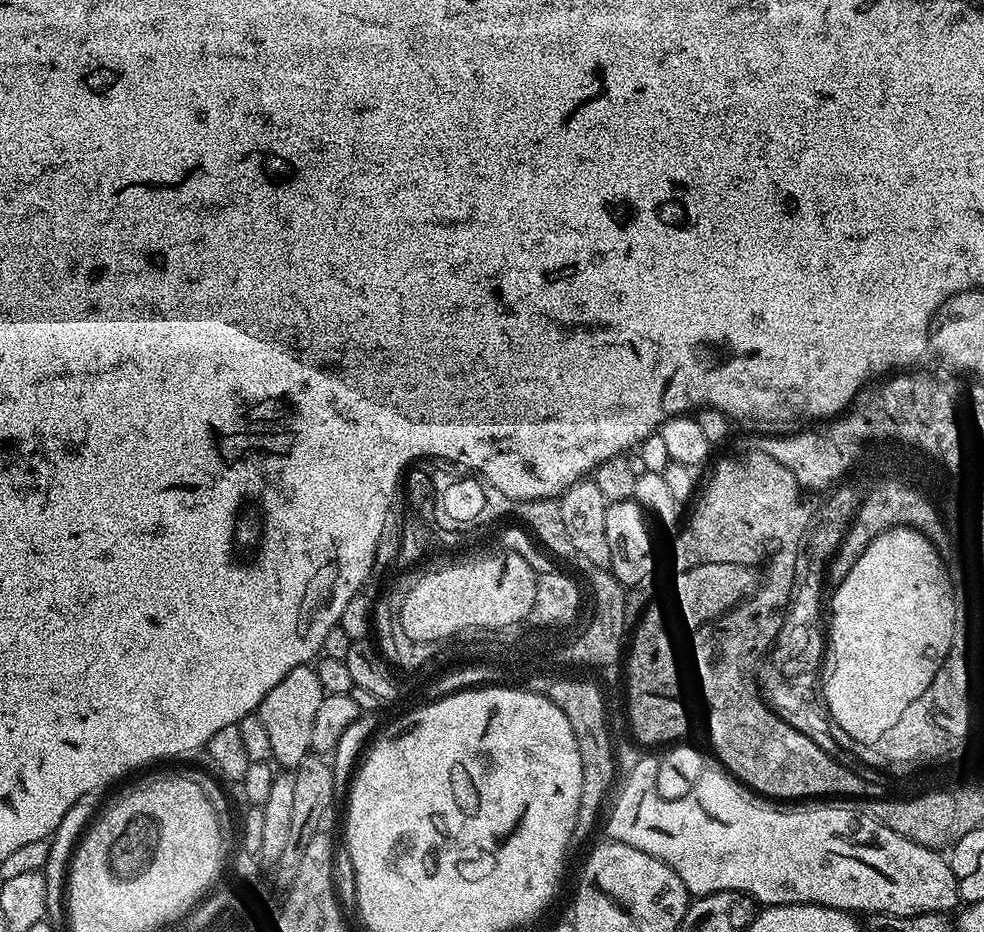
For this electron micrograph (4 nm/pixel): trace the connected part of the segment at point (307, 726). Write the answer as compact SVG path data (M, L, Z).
M311 663L299 664L262 698L258 714L262 718L262 727L270 738L272 760L284 770L294 770L312 752L310 734L314 734L314 717L318 706L322 706L325 695L322 682L318 682L318 674Z

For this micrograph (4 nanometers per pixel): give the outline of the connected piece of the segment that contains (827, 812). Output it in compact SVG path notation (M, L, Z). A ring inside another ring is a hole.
M641 755L634 764L634 768L623 773L624 785L620 788L620 793L616 796L616 801L612 804L612 813L608 816L608 836L609 841L626 846L634 846L634 850L642 850L670 866L682 878L686 890L693 897L699 898L709 896L715 892L744 892L751 896L753 900L764 906L774 904L821 904L827 908L840 908L844 912L853 914L879 914L882 916L913 916L914 914L926 914L927 912L938 912L941 914L951 913L951 908L955 909L961 903L960 891L956 885L956 879L952 873L952 865L947 859L944 860L939 851L926 846L918 846L910 842L910 838L902 838L902 834L894 834L890 826L882 826L874 817L869 816L867 811L855 812L852 808L835 808L835 803L820 802L817 808L804 808L808 806L792 806L789 812L783 812L783 807L773 806L763 799L757 798L749 789L741 786L723 767L705 767L702 778L694 782L694 790L686 794L683 798L662 798L658 794L658 759L655 755Z

